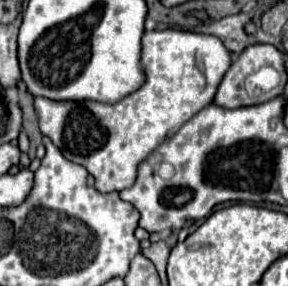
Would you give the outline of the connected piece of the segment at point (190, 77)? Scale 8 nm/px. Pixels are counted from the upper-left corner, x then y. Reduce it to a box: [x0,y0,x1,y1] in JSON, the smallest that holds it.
[34,29,232,193]

